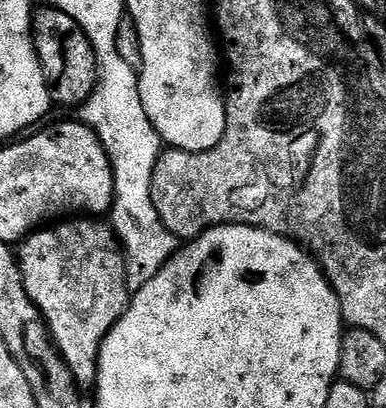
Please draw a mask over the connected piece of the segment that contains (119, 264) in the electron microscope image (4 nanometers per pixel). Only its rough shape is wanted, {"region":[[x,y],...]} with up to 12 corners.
{"region":[[72,219],[18,249],[80,387],[128,308],[112,225]]}

